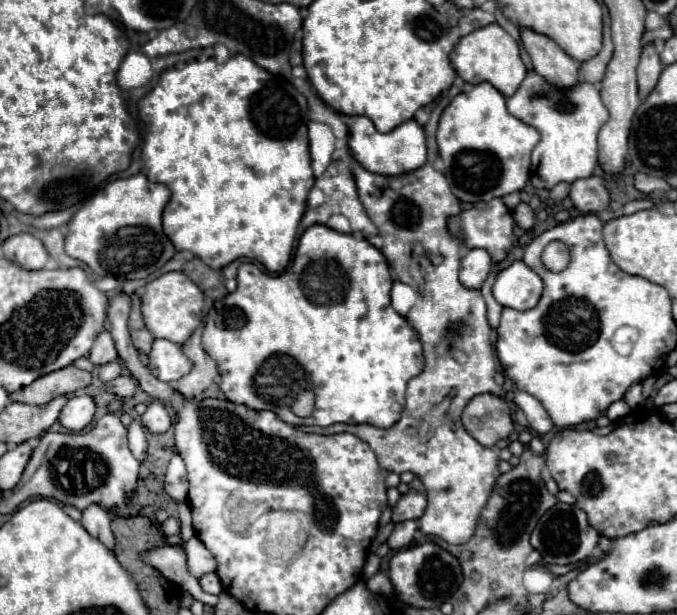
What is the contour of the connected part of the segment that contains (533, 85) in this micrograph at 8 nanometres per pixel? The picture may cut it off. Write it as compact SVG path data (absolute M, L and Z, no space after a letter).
M534 70L522 80L514 96L506 98L508 112L534 126L540 132L540 142L532 152L532 176L530 182L538 190L550 190L558 182L576 182L592 176L598 164L596 134L606 124L608 110L600 100L600 92L590 82L580 82L572 88L554 88Z

